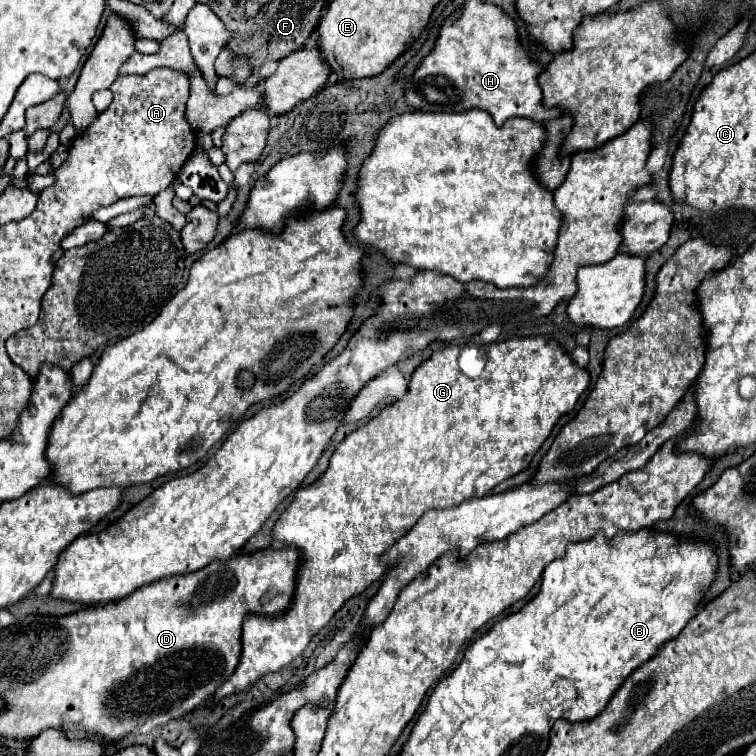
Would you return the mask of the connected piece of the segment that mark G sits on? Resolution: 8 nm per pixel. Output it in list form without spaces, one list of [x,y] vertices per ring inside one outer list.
[[[532,336],[526,338],[512,337],[504,340],[503,342],[497,341],[486,348],[486,366],[484,366],[484,372],[478,376],[478,378],[466,378],[458,366],[458,354],[460,354],[460,348],[458,346],[448,346],[444,350],[438,350],[434,352],[426,362],[420,364],[420,368],[414,370],[412,378],[410,378],[410,386],[408,386],[408,392],[404,394],[404,398],[400,398],[398,402],[386,406],[380,410],[378,416],[370,418],[368,424],[356,428],[354,432],[350,432],[340,444],[338,448],[334,450],[332,458],[330,458],[330,464],[328,464],[328,470],[310,486],[306,488],[300,488],[294,496],[294,500],[290,502],[290,506],[282,512],[282,516],[278,518],[278,522],[274,524],[272,528],[272,546],[278,544],[278,548],[292,548],[300,554],[300,566],[296,570],[296,588],[294,588],[294,598],[292,598],[292,604],[290,608],[280,614],[280,616],[262,616],[262,614],[250,614],[246,620],[244,620],[244,628],[242,628],[242,654],[240,654],[240,662],[236,666],[236,672],[214,692],[214,696],[208,700],[208,706],[214,708],[218,702],[222,702],[226,696],[232,696],[232,694],[240,694],[242,690],[246,690],[250,684],[254,684],[256,680],[264,678],[266,674],[272,674],[272,672],[278,672],[280,668],[288,666],[294,658],[298,658],[302,654],[302,650],[308,646],[310,638],[320,630],[324,628],[330,618],[340,610],[340,606],[354,594],[360,594],[366,586],[370,586],[374,580],[380,578],[380,554],[386,552],[398,538],[406,536],[406,532],[416,524],[416,520],[422,518],[422,514],[430,508],[436,508],[436,510],[444,510],[444,508],[454,508],[456,504],[462,504],[466,500],[472,500],[472,498],[482,498],[486,496],[496,484],[500,484],[502,480],[518,474],[520,470],[524,470],[532,456],[538,452],[538,448],[542,446],[542,442],[550,436],[554,424],[558,422],[558,418],[570,410],[574,410],[576,406],[576,400],[580,398],[580,394],[586,390],[588,386],[588,372],[586,368],[580,368],[576,366],[570,356],[558,346],[556,340],[552,338],[546,338],[546,336]]]

